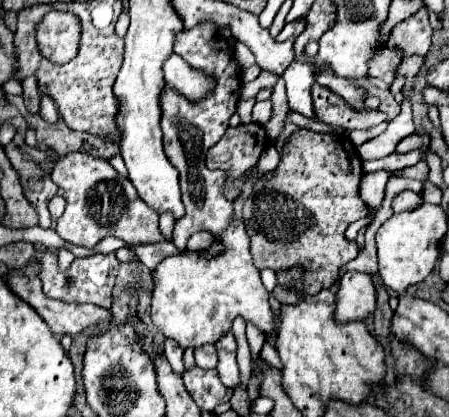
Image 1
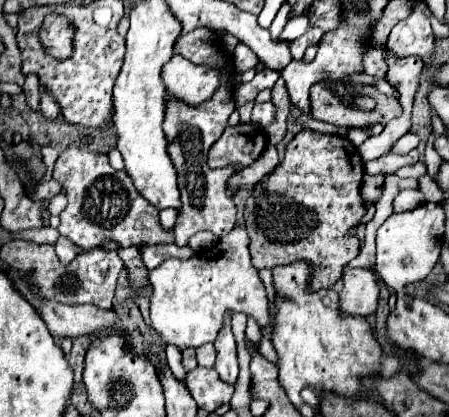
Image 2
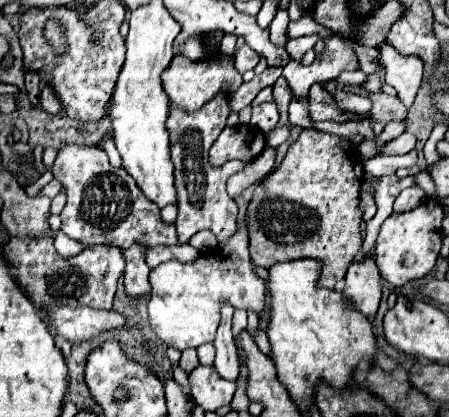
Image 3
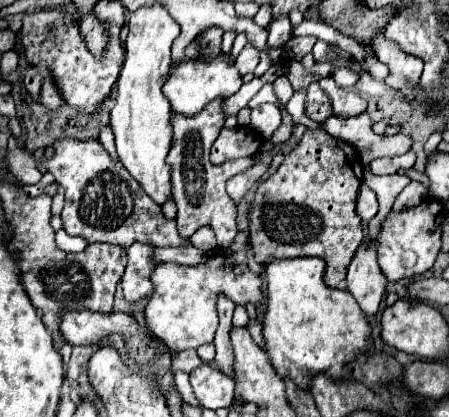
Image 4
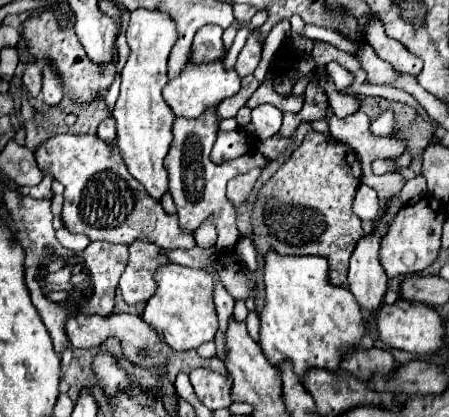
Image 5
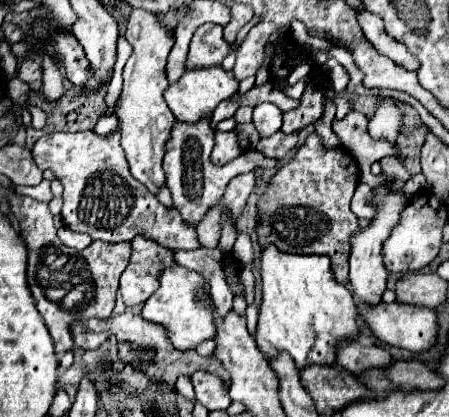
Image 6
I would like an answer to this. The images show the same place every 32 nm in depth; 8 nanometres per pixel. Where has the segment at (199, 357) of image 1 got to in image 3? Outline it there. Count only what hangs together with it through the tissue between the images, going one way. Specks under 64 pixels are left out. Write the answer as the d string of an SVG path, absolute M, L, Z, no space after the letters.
M204 344L198 348L198 360L204 366L212 366L214 364L214 346L212 344Z

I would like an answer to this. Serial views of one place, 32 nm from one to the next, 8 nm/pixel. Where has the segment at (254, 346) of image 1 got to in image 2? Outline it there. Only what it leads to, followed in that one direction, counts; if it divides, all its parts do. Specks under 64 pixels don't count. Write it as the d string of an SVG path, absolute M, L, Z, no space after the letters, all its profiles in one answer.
M248 317L245 331L246 337L258 349L259 342L262 337L262 332L256 321L252 317Z

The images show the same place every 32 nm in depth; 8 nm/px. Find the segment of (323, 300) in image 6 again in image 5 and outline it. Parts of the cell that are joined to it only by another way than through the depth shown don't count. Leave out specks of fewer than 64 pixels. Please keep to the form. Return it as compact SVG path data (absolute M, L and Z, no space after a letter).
M270 252L268 258L264 258L264 286L266 304L262 310L260 348L268 356L268 360L276 368L280 368L284 360L288 360L292 364L292 372L300 382L304 382L306 372L312 368L338 372L344 352L360 346L362 336L366 334L366 324L352 292L328 284L328 262L318 256L276 256L276 252Z

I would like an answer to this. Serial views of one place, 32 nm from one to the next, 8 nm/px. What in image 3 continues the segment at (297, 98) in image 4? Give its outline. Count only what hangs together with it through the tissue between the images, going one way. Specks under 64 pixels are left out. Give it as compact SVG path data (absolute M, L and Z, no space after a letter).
M292 100L292 102L290 102L290 120L292 120L292 124L304 126L304 128L310 126L310 116L308 116L308 110L306 110L306 108L308 108L308 106L300 104L298 100Z

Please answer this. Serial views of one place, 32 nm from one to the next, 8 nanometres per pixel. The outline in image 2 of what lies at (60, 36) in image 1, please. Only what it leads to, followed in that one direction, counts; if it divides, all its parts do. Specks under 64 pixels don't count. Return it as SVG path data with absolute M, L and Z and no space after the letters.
M48 14L40 26L40 42L56 60L68 60L74 52L74 24L60 14Z

